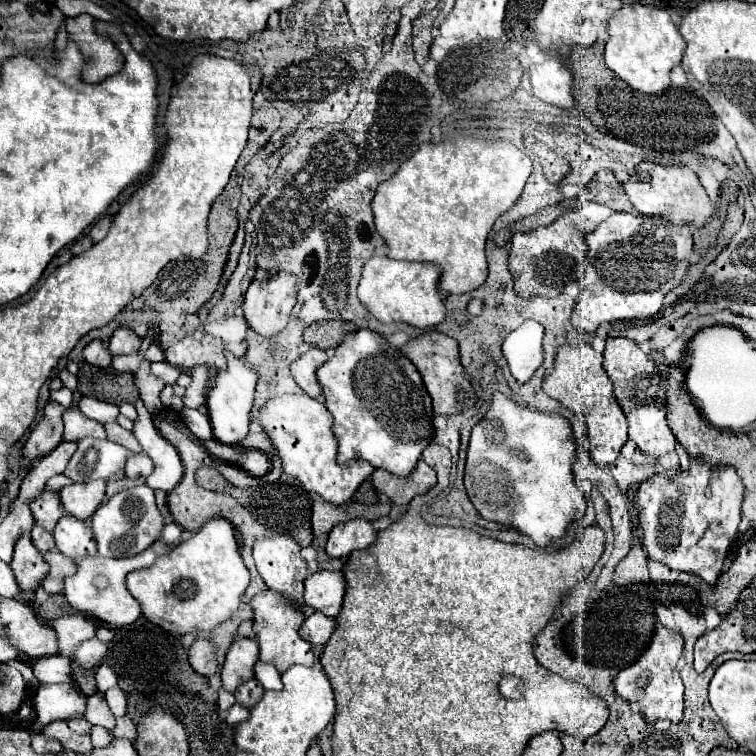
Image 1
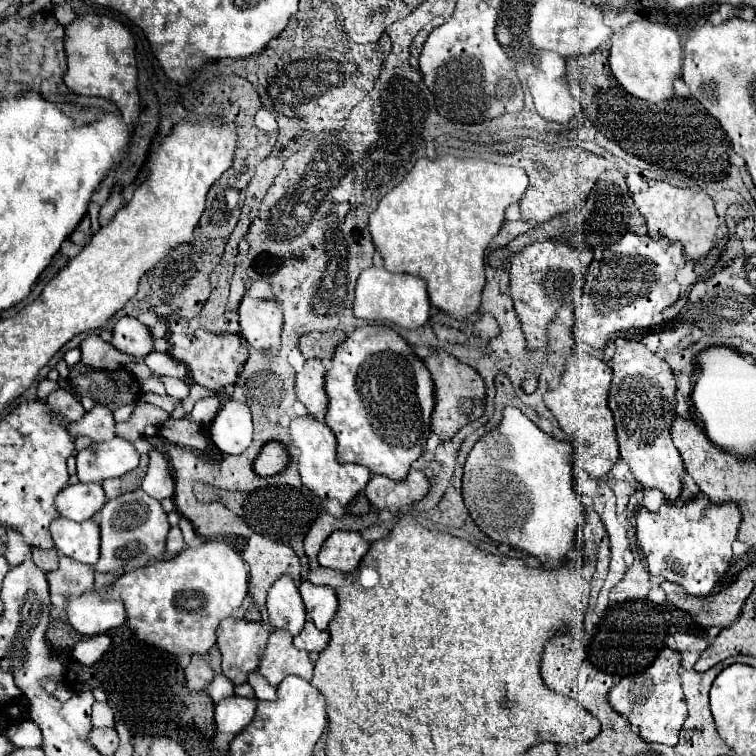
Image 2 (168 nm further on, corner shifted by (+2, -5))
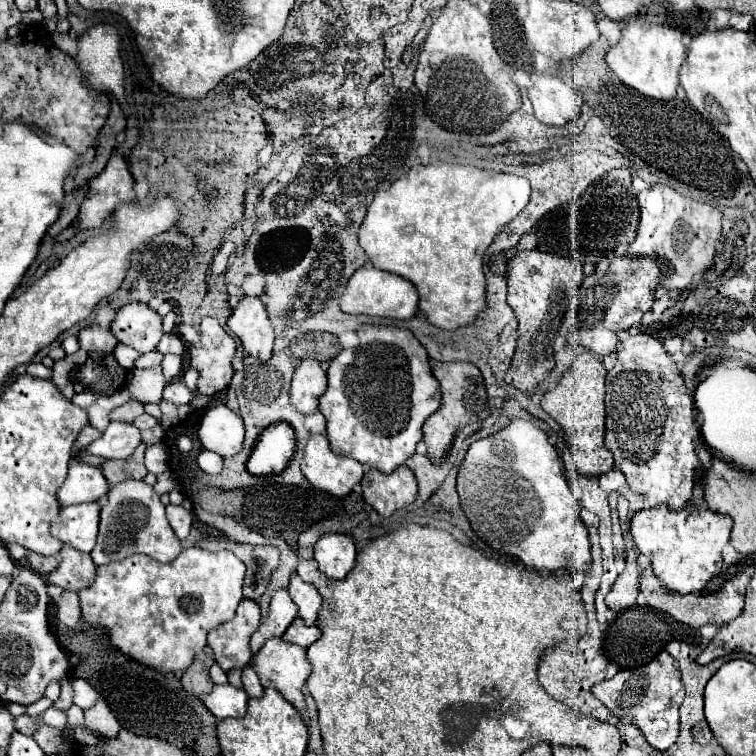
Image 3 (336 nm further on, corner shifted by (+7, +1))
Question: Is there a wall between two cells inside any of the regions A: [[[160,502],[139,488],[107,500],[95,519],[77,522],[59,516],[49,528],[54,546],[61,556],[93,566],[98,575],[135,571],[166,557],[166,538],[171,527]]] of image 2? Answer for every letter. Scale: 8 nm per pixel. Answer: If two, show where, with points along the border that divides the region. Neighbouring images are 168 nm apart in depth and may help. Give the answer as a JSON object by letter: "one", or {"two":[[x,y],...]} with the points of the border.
{"A":{"two":[[95,518],[99,530],[100,547],[94,567]]}}

